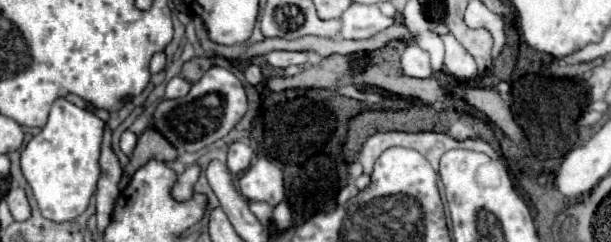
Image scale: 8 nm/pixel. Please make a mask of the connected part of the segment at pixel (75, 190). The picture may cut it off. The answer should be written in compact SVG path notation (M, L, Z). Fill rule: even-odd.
M64 98L52 104L46 126L26 144L20 156L22 174L32 188L44 218L52 222L68 222L86 210L100 176L98 156L102 130L104 122L96 114L86 112Z

